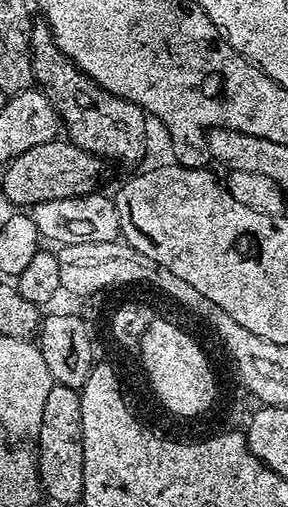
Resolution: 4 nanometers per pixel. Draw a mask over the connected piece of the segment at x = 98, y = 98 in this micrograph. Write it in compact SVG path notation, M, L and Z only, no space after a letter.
M36 23L32 27L32 76L35 84L50 99L62 122L63 132L72 144L90 151L105 162L117 161L120 165L132 165L145 160L146 114L143 109L100 88L100 84L86 75L58 47L47 24Z

